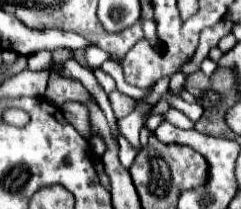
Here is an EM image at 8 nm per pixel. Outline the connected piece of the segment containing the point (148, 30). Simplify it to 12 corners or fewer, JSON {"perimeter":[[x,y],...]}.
{"perimeter":[[143,18],[144,37],[155,49],[161,47],[155,22]]}

